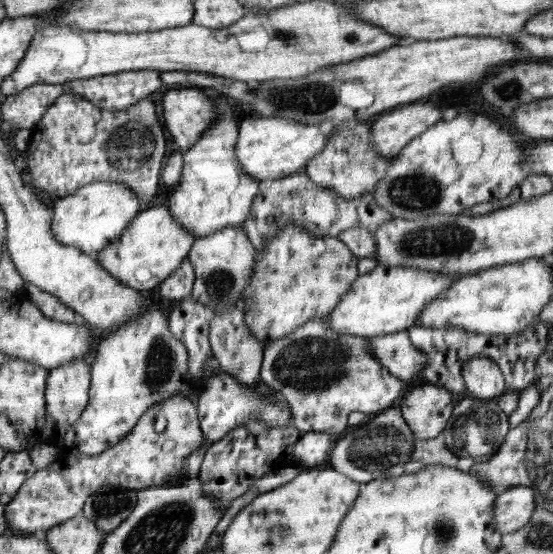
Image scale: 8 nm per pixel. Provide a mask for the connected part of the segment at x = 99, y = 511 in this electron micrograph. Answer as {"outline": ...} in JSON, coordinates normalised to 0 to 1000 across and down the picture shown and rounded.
{"outline":[[[190,879],[159,901],[148,928],[197,964],[235,931],[246,908],[248,890],[239,883]]]}

